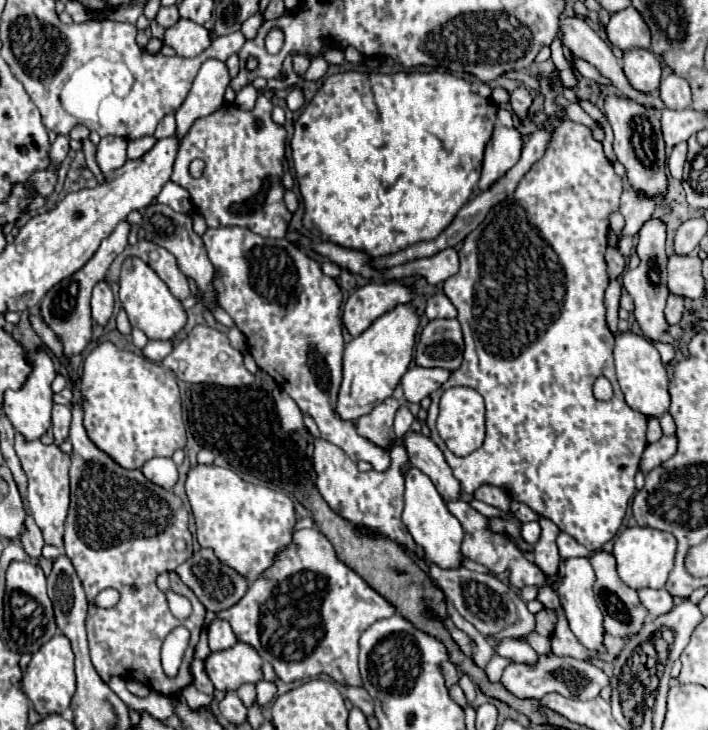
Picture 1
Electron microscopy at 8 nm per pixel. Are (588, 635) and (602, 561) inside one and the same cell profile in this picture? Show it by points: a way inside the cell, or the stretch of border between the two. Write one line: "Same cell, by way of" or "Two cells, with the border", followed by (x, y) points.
Two cells, with the border (589, 557), (595, 572), (593, 591), (598, 608), (600, 608), (603, 614), (605, 631)

